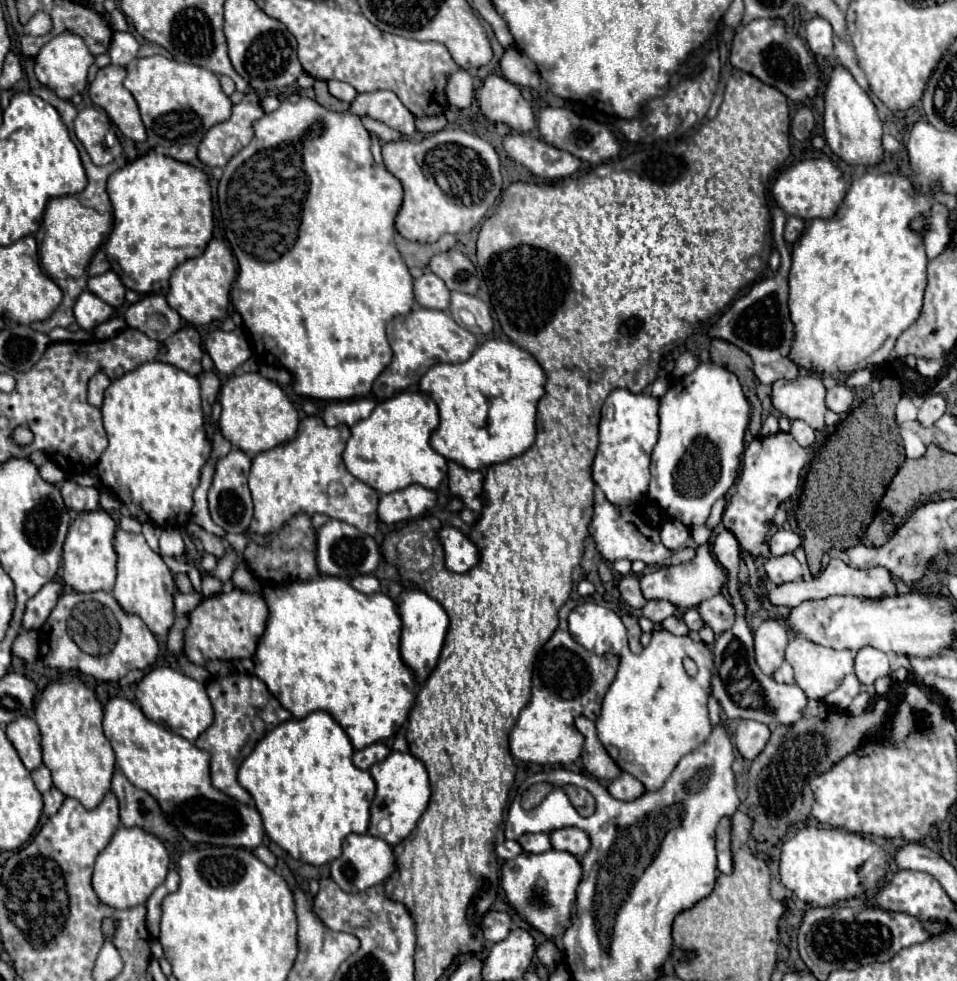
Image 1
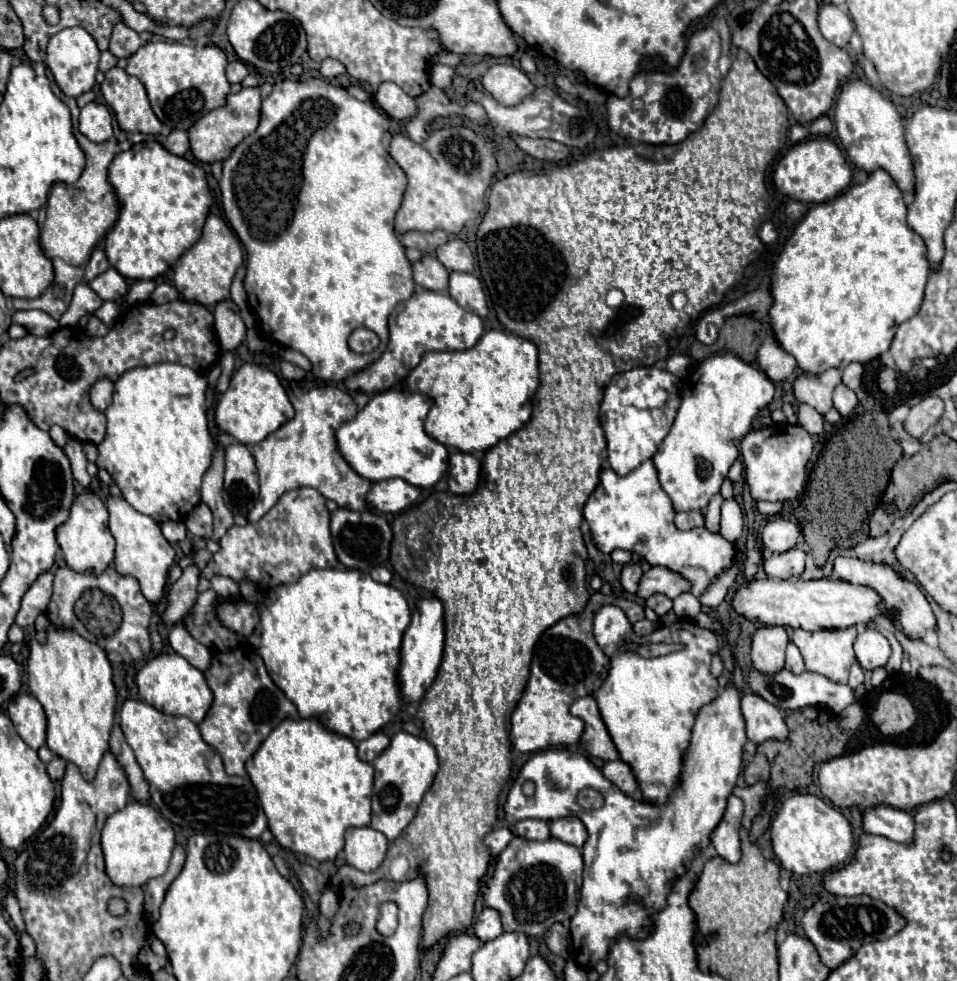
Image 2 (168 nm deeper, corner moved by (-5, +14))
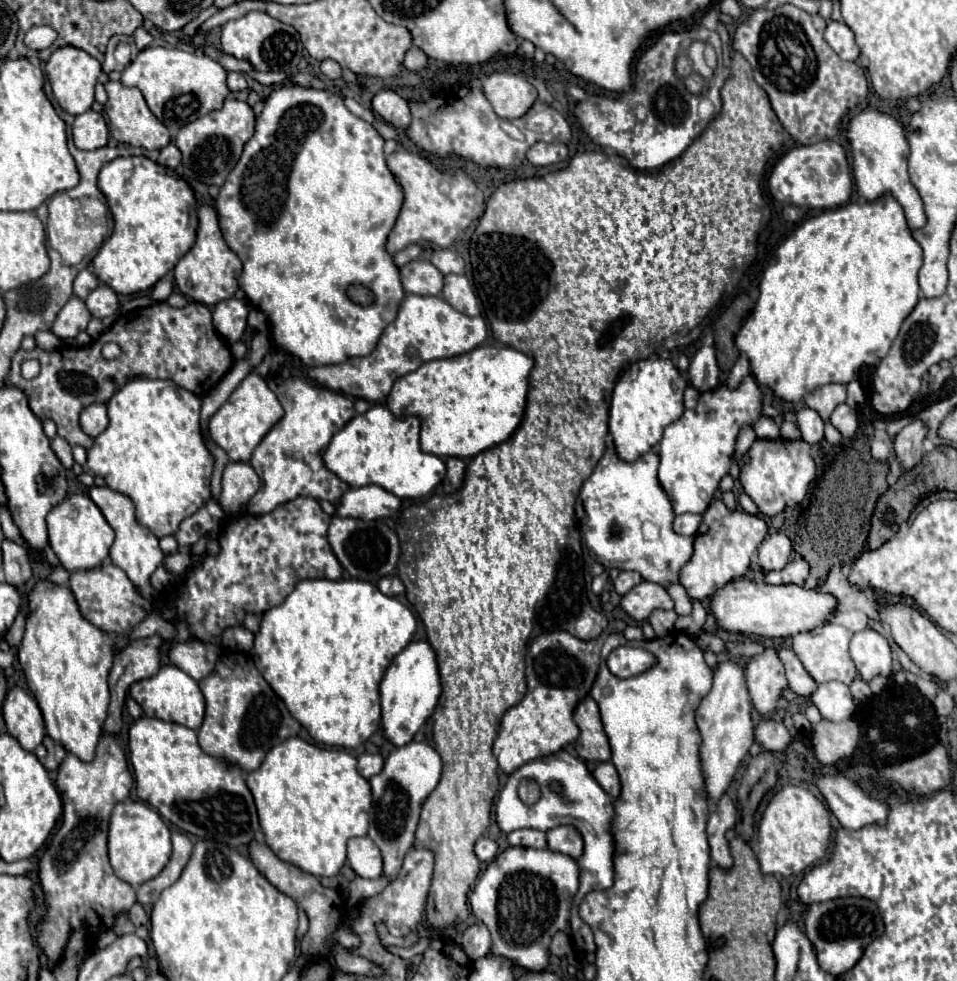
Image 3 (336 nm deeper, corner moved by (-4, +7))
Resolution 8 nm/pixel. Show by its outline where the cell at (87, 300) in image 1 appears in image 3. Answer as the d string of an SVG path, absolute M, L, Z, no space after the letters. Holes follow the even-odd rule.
M72 297L56 315L56 321L52 325L52 333L58 339L74 339L80 331L86 329L88 321L92 319L92 315L88 315L88 309L84 307L84 303L76 297Z

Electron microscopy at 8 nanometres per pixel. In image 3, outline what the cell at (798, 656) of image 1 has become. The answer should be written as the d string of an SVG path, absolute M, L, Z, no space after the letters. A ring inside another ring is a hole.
M826 623L822 627L812 629L812 631L798 633L794 637L792 649L798 655L798 659L804 663L804 667L812 675L812 679L816 679L816 683L840 681L840 683L850 685L854 681L854 677L858 675L854 661L850 659L850 653L848 653L850 639L852 639L852 631L848 631L846 627L836 625L836 623Z

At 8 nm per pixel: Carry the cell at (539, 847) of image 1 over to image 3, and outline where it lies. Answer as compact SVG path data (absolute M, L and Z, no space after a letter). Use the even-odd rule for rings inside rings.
M518 829L508 835L510 847L534 847L544 849L546 847L546 833L538 829Z

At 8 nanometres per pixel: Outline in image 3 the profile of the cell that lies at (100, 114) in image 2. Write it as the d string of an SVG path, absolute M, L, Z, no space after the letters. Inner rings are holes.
M86 111L78 115L72 125L72 139L78 149L86 149L86 151L100 149L108 143L108 137L110 133L106 121L96 111Z

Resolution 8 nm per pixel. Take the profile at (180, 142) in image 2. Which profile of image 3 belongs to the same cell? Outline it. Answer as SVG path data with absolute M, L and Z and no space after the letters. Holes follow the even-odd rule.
M170 143L168 147L164 147L160 151L158 163L164 165L164 167L170 167L170 169L176 169L180 165L180 151L178 151L178 147L174 143Z

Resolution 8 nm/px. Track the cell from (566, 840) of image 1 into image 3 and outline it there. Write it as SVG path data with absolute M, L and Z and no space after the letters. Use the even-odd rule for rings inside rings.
M560 825L548 831L548 849L578 859L582 855L582 835L572 825Z

